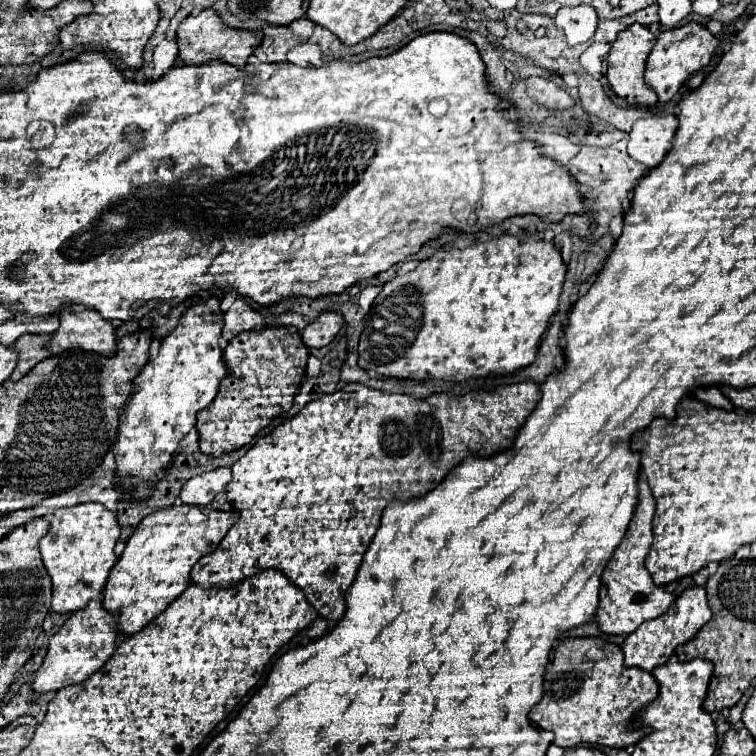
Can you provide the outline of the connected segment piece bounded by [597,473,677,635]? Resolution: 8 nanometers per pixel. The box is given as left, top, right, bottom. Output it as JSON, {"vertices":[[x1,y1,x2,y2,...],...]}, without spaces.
{"vertices":[[639,473,639,505,633,513,633,519,627,527,627,535,619,543,615,555,609,559,605,571,603,571,603,587,601,587,601,603,597,609,597,621,599,629,607,635,629,635,633,633,641,623,651,621,665,613,669,605,677,599,673,591,667,591,665,587,657,587,651,581,649,571,645,569,645,557,653,541,651,531,651,519,655,513,655,499,651,495,651,489,647,485,647,479,643,473]]}

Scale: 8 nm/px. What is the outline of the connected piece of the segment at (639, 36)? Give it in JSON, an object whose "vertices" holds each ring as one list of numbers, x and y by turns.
{"vertices":[[639,23,629,25,625,31,621,31,617,35,615,43,611,43,611,51,609,51,609,57,607,57,609,85,621,99,625,99,633,107,643,107,643,105,657,103,655,91,643,79,645,61,647,61,647,55,651,53,651,49,653,49,653,45,655,45,655,35,645,25,639,25]]}

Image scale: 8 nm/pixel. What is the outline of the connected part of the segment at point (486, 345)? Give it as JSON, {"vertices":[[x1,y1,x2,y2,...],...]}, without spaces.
{"vertices":[[525,233,521,237,517,235,499,235,484,242,477,242,471,247,457,249,451,247,447,249,437,249,429,259,419,261,417,267,405,275,397,275,395,279,387,281,383,285,383,291,375,297,367,317,365,317,365,327,361,333,359,341,359,365,375,375,383,377,397,377,397,379,445,379,445,381,463,381,469,377,487,377,491,373,511,373,519,367,527,367,537,353,541,335,545,333,549,325,549,317,557,311,561,287,565,281,565,261,561,257,561,249,553,241,543,241,537,237,537,233]]}

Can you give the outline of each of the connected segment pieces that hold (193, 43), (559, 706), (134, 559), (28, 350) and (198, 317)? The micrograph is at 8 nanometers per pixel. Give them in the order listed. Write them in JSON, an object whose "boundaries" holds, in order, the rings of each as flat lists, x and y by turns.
{"boundaries":[[[205,9,197,13,195,17,183,19,183,23,177,29,177,45,179,45,179,61,185,65,199,65,209,63,213,59,221,59,223,63,235,65,243,69,247,59,255,53,255,49,261,45,263,35,261,33,249,33,249,31,237,31,221,23,217,13,213,9]],[[597,637,565,639,555,649,551,667,545,673,543,699,531,709,529,719,537,727,553,731,553,743,563,749,581,743,625,749,653,731,635,727,635,719,657,697,657,691,659,685,651,673,623,665,623,653,617,645]],[[171,505,165,509,157,509,155,513,147,515,135,529,135,533,129,537,123,555,119,557,117,565,109,573,109,581,105,585,105,597,103,605,107,611,119,611,119,631,133,635,141,631,145,625,149,625,159,613,165,611,165,607,183,593,191,581,191,569,193,565,207,553,211,553,219,541,225,537,225,533,231,529,231,525,237,521,237,511,209,511,209,517,201,525,189,525,187,523,187,505]],[[25,333,25,335,21,335,21,337,15,341,15,349,17,349,17,353,19,353,19,359,17,359,17,367,15,367,13,373,11,373,11,381,21,379,21,377,27,375,27,371,31,371,39,361,43,361,43,359,49,357,49,353,43,349,49,339,51,339,49,335,31,335,31,333]],[[209,297,205,301,193,303,179,319,173,333,169,333,159,347,159,355,155,359,149,359,147,365,139,371,139,375,133,379,133,393,129,401,123,407,123,417,119,425,119,437,115,443,115,461,117,461,117,485,123,485,123,475,137,475,141,481,133,491,127,491,135,499,147,499,151,495,151,487,157,479,163,477,165,469,171,465,171,455,177,451,177,443,193,429,195,417,199,411,203,411,217,395,219,383,227,375,227,365,223,361,223,353,219,347,221,339,221,321,223,311,219,309,219,299]]]}

